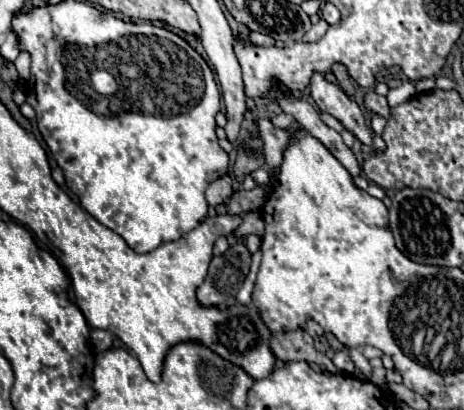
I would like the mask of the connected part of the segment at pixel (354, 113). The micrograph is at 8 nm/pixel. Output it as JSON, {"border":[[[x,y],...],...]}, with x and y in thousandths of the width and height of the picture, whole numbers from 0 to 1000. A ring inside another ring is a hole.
{"border":[[[696,178],[675,183],[670,237],[692,271],[705,271],[722,290],[731,290],[739,300],[739,310],[748,320],[756,320],[780,351],[795,356],[804,349],[804,320],[800,320],[800,310],[791,310],[774,256],[765,246],[752,246],[752,237],[726,207],[705,202]]]}

